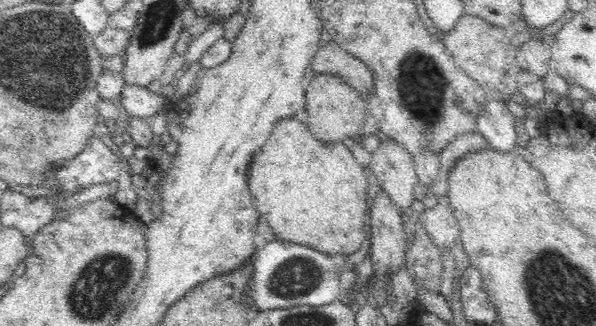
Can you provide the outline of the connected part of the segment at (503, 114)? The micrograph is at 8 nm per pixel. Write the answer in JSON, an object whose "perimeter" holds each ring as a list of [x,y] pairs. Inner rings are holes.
{"perimeter":[[[489,98],[477,116],[478,132],[487,139],[488,146],[497,152],[518,151],[515,117],[507,105]]]}

